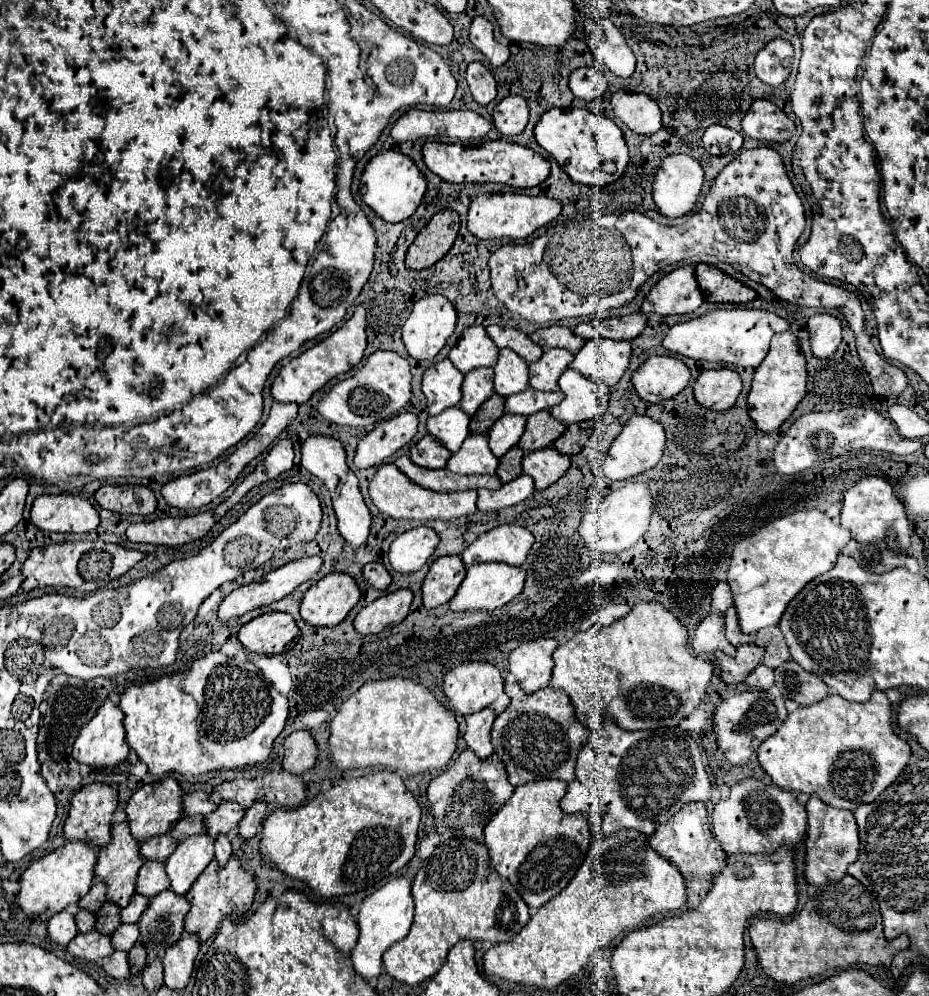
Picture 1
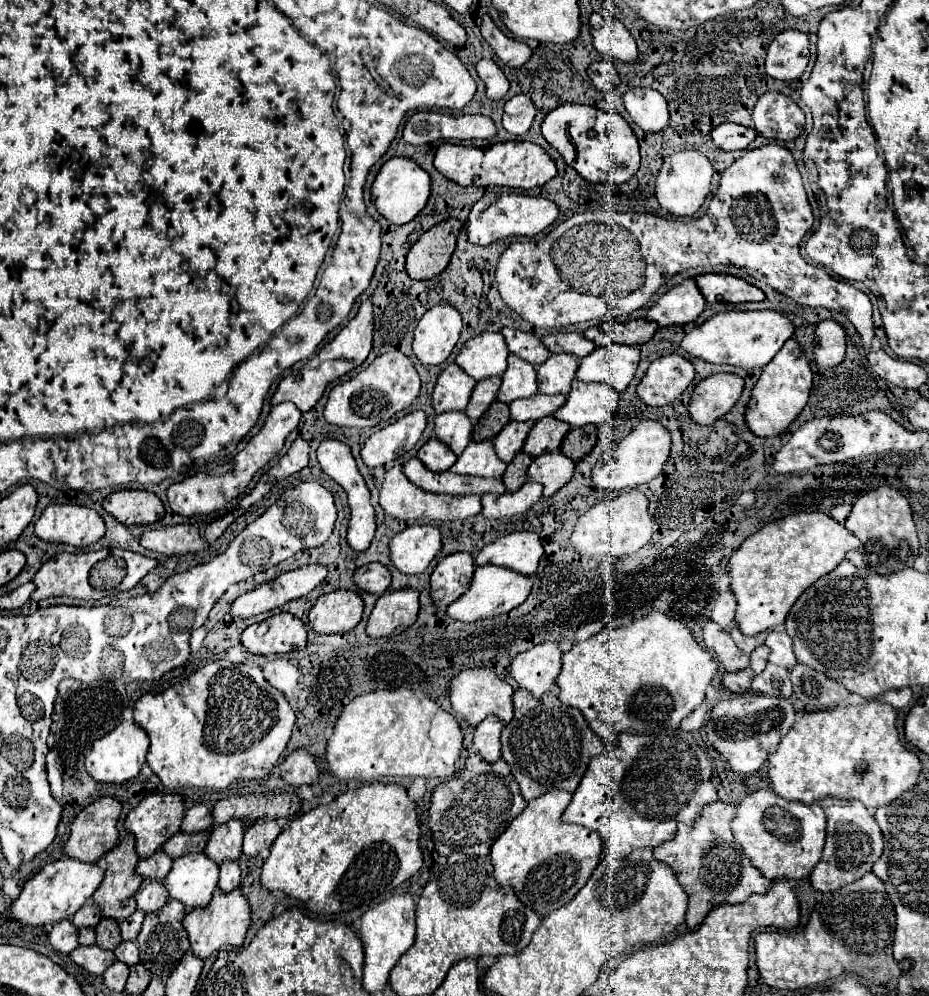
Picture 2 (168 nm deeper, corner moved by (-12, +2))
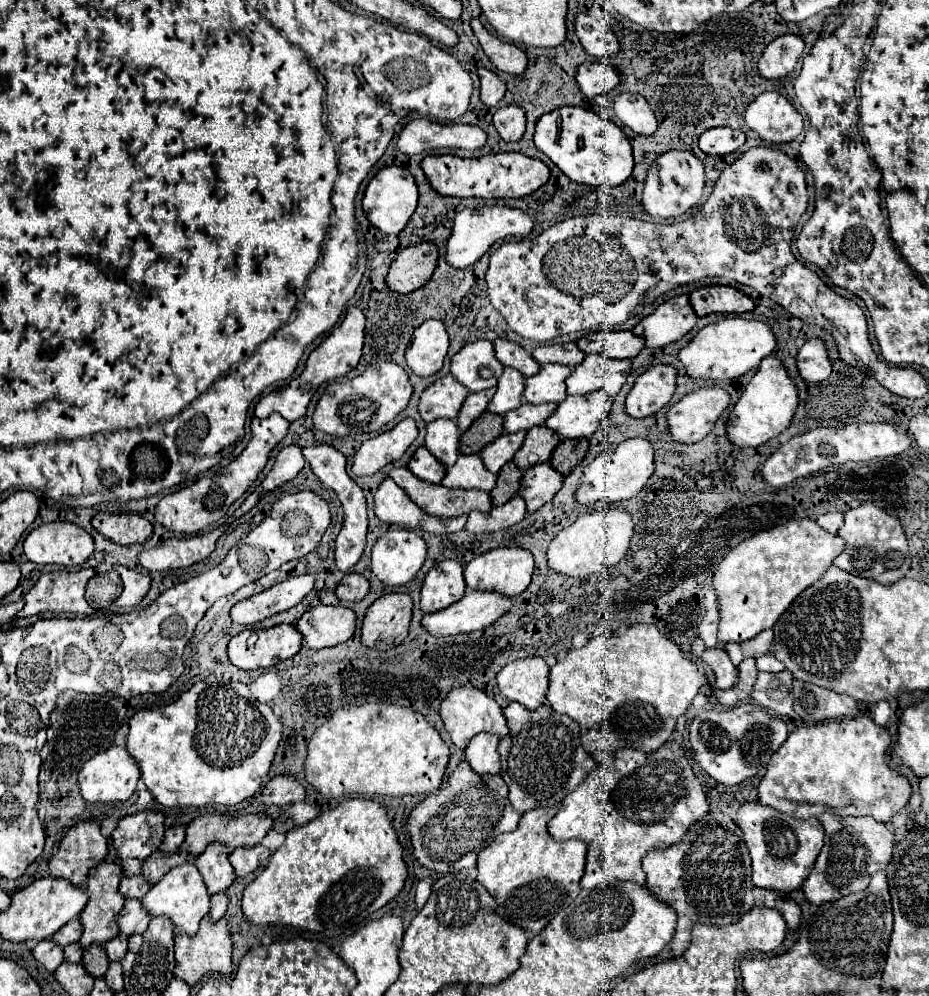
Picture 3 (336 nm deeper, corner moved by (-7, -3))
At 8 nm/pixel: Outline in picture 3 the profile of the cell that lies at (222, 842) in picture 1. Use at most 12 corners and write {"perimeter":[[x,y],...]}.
{"perimeter":[[226,893],[210,901],[210,921],[222,919],[228,907]]}

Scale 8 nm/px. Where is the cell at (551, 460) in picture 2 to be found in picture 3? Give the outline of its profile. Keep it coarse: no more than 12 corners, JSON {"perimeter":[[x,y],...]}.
{"perimeter":[[548,463],[524,471],[518,495],[532,513],[562,487]]}

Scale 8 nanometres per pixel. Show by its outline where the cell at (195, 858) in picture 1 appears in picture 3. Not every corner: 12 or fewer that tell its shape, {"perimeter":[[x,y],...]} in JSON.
{"perimeter":[[192,863],[166,873],[142,899],[150,917],[168,917],[196,935],[210,895]]}

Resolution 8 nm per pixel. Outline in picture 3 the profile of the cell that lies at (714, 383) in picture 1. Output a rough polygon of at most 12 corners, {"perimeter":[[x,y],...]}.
{"perimeter":[[688,393],[668,409],[672,439],[686,445],[712,431],[730,395]]}

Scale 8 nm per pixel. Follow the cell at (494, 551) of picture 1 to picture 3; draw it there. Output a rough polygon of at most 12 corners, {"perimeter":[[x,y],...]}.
{"perimeter":[[502,547],[464,569],[468,591],[512,599],[530,585],[532,553]]}

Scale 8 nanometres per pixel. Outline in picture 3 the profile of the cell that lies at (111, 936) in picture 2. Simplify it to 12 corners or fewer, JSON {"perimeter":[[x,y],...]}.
{"perimeter":[[102,947],[84,949],[82,967],[94,977],[104,977],[108,957]]}

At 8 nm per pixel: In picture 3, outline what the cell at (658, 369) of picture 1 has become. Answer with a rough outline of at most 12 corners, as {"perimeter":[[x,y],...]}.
{"perimeter":[[654,365],[626,397],[626,413],[644,419],[676,389],[676,369]]}

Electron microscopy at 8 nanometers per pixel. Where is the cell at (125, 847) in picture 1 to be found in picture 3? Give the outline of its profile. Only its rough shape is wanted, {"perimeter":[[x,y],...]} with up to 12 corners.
{"perimeter":[[100,863],[88,873],[80,945],[118,937],[122,869]]}

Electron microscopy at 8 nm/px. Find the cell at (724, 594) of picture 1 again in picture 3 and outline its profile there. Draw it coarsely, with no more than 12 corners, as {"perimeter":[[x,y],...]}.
{"perimeter":[[710,609],[698,625],[708,649],[718,647],[718,609]]}

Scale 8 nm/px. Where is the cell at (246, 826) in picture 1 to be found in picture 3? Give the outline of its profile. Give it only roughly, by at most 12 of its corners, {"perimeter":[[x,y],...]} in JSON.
{"perimeter":[[264,845],[238,847],[230,853],[236,877],[268,865]]}

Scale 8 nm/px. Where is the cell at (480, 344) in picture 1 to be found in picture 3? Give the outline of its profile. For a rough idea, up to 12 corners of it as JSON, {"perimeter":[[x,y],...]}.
{"perimeter":[[490,341],[462,347],[450,373],[470,393],[498,383],[504,365]]}

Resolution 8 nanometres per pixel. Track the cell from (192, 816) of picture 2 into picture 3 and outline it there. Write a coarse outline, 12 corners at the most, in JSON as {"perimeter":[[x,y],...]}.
{"perimeter":[[182,825],[166,829],[160,853],[174,853],[184,841]]}

